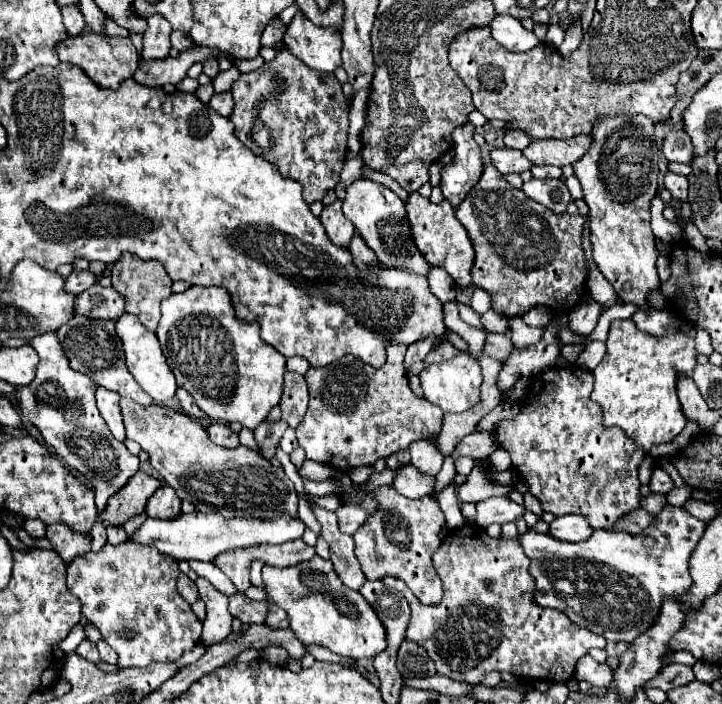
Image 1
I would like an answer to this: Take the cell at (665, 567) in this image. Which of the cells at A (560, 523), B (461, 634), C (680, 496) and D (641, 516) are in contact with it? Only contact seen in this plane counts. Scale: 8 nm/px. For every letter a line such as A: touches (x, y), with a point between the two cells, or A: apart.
A: touches (570, 541)
B: touches (552, 609)
C: touches (675, 505)
D: touches (636, 533)

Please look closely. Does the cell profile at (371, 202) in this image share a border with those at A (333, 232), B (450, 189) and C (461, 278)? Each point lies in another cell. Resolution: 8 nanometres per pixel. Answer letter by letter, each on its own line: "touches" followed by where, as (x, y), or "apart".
A: touches (347, 219)
B: apart
C: touches (412, 236)

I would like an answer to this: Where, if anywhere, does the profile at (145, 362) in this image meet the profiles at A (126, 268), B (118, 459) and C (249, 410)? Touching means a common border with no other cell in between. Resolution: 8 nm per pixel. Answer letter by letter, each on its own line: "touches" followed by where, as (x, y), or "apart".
A: touches (139, 321)
B: apart
C: touches (165, 358)

